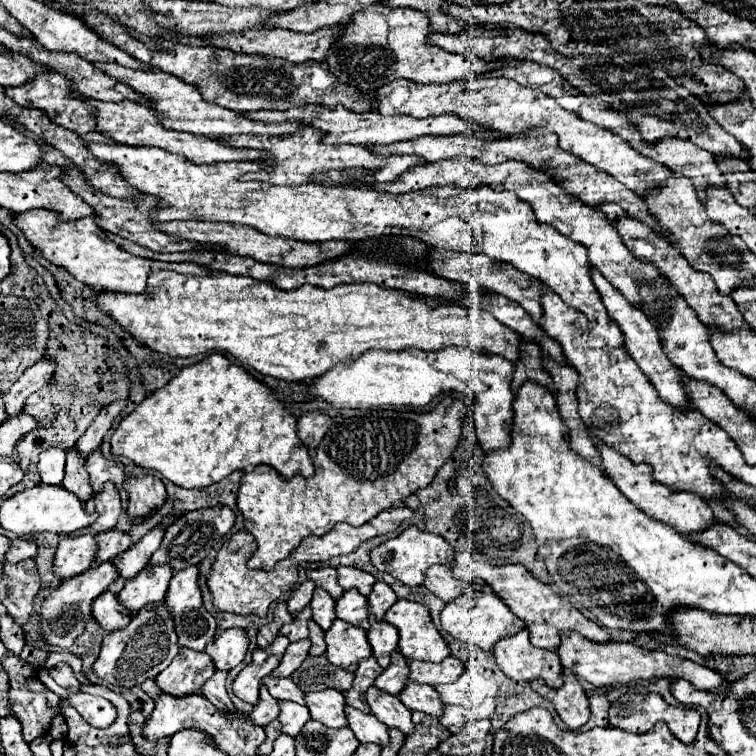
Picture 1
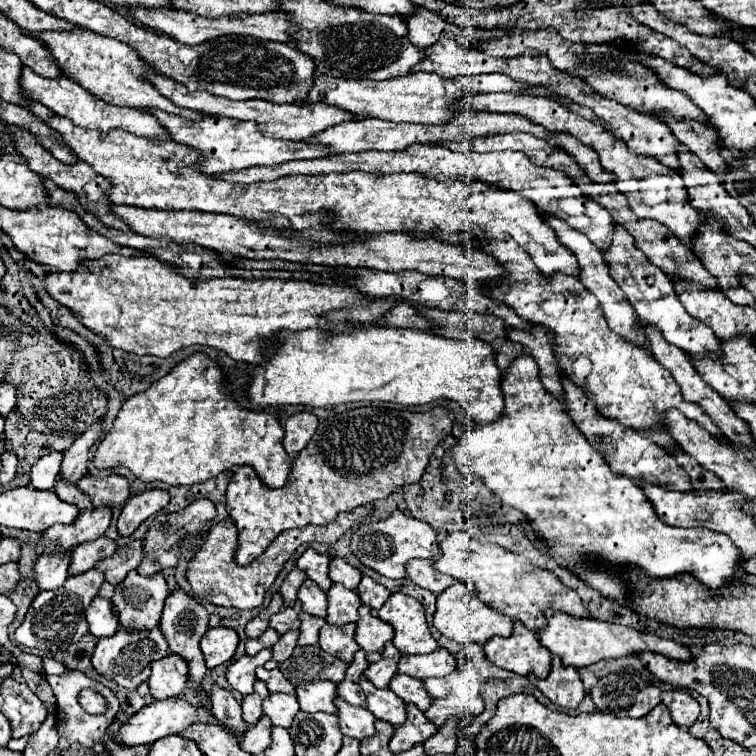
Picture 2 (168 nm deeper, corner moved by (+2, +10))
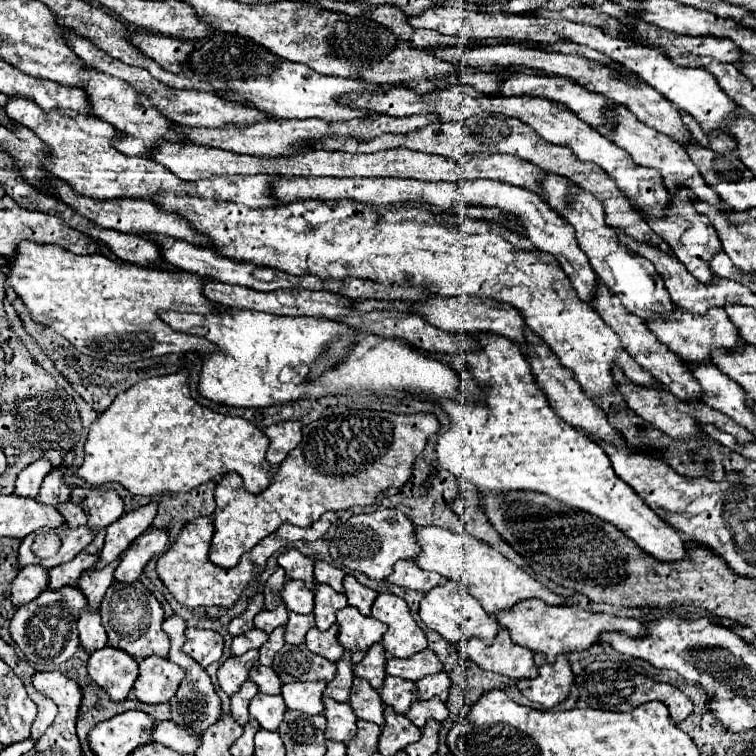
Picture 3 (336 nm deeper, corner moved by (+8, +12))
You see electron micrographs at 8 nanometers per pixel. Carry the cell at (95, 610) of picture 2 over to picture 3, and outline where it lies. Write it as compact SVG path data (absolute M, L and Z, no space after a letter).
M85 610L77 620L77 630L79 630L79 642L85 648L85 652L89 652L89 654L103 648L107 642L107 634L101 626L99 612L87 612Z

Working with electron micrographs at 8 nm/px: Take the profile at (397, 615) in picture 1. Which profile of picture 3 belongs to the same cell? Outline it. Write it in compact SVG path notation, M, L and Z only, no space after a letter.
M379 594L373 602L371 616L385 622L389 628L381 640L385 652L395 658L409 658L427 648L423 630L415 624L407 602L395 594Z

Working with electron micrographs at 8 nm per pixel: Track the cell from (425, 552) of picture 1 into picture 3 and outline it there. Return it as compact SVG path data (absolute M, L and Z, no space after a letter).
M379 506L371 514L351 516L345 522L339 522L335 538L329 542L329 554L349 570L363 572L371 580L383 580L393 572L397 560L413 560L419 554L419 546L415 544L415 526L397 508Z

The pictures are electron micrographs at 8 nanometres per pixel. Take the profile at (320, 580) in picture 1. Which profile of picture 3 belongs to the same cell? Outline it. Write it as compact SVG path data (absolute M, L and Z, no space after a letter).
M287 550L277 558L279 566L285 570L287 578L299 578L305 582L309 590L315 588L315 578L313 578L313 560L303 556L299 550Z

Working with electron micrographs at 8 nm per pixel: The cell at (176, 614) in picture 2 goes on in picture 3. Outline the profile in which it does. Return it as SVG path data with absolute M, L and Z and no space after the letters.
M171 616L163 622L163 630L169 634L169 640L171 640L171 648L169 648L169 654L167 654L167 660L171 660L173 664L181 666L185 670L185 678L181 680L181 686L175 694L175 700L171 700L171 720L179 726L187 726L189 730L193 730L197 736L203 736L203 732L219 722L221 718L221 700L219 696L215 694L215 688L209 680L209 674L199 666L195 664L195 660L191 660L191 656L187 656L185 652L181 652L181 646L183 646L183 640L185 640L185 620L179 618L179 616Z

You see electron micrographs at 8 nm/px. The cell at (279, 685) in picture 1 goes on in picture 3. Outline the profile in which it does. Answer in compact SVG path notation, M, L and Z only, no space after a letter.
M257 666L249 670L249 680L253 680L263 694L281 694L281 680L275 676L273 668Z

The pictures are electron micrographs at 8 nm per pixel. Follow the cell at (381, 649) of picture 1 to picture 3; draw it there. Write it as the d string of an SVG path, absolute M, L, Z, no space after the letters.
M347 606L337 612L337 624L339 624L339 644L351 652L351 662L357 664L365 652L375 644L381 642L383 634L387 632L387 626L371 616L363 616L357 608Z

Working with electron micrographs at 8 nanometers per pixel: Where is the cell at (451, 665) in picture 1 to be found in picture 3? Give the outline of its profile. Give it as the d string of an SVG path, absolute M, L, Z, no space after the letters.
M431 650L417 652L411 658L389 658L385 664L385 672L389 676L397 676L403 680L419 680L429 674L439 674L443 670L443 664Z

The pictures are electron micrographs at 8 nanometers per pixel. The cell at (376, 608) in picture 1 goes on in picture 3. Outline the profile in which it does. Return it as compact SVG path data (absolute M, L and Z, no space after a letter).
M345 576L343 586L345 586L345 596L347 596L349 604L351 604L351 606L355 606L355 608L359 608L359 612L369 614L371 604L375 602L377 594L375 594L373 590L365 588L363 584L359 584L353 576Z

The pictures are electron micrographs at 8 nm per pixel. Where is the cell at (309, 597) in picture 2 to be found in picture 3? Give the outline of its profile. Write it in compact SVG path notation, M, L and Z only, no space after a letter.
M287 580L279 598L285 602L287 610L297 614L311 614L313 612L313 592L305 588L301 580Z

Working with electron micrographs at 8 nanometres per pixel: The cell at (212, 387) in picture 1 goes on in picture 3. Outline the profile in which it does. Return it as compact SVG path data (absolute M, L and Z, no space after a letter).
M183 370L169 376L141 380L133 388L117 394L113 404L91 424L85 442L85 458L75 476L83 478L93 488L117 482L131 494L155 496L163 492L189 492L227 472L237 472L243 478L247 492L261 494L269 486L269 464L265 460L265 452L269 448L267 436L245 418L223 416L199 406L191 398L187 382L189 374Z

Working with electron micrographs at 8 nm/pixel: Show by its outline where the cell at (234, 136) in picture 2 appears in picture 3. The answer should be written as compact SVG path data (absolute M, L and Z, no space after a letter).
M91 70L89 72L89 82L83 84L81 88L87 94L87 100L91 102L91 114L109 122L117 132L121 132L121 136L113 142L115 148L127 156L147 156L151 152L151 148L155 148L155 142L159 138L171 140L171 142L185 142L179 138L179 134L175 134L175 124L171 124L169 120L163 120L163 116L159 116L159 112L155 112L155 108L151 108L151 100L147 100L147 96L143 96L141 92L135 92L131 86L123 84L123 80L107 76L103 72Z

